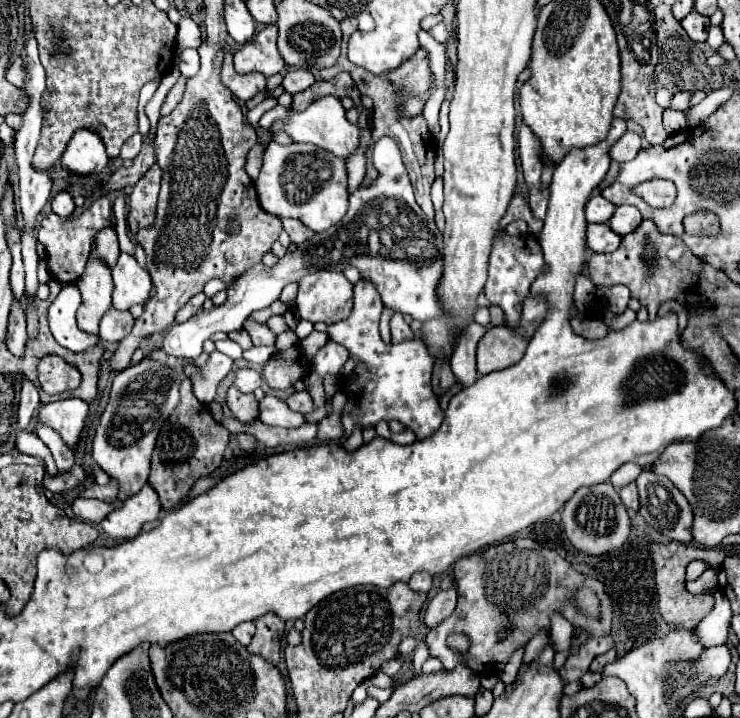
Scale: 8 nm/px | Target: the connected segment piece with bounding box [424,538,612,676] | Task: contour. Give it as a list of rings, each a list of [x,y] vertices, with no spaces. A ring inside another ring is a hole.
[[[530,538],[506,540],[472,556],[460,558],[454,564],[454,578],[458,606],[450,618],[430,630],[424,638],[430,656],[438,658],[448,672],[464,664],[480,676],[500,674],[518,648],[522,648],[540,630],[550,630],[552,612],[560,612],[566,620],[570,620],[574,630],[584,628],[590,638],[602,638],[610,634],[612,602],[602,582],[578,574],[562,556]],[[580,586],[588,586],[600,596],[602,612],[598,618],[588,618],[572,610],[566,602],[566,592]],[[450,632],[462,632],[470,638],[470,650],[466,654],[448,650],[446,638]]]

